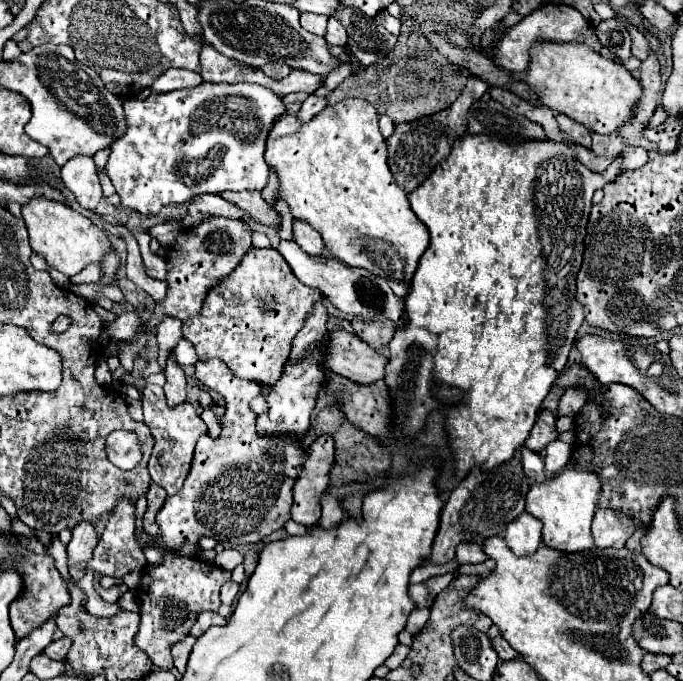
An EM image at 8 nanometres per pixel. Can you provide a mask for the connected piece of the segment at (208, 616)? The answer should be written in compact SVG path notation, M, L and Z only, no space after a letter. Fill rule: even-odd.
M204 611L204 613L200 613L198 615L198 619L196 619L196 623L194 623L194 627L192 627L192 635L194 637L200 637L208 627L212 627L212 625L226 625L226 619L224 617L220 617L218 613L208 613L208 611Z

